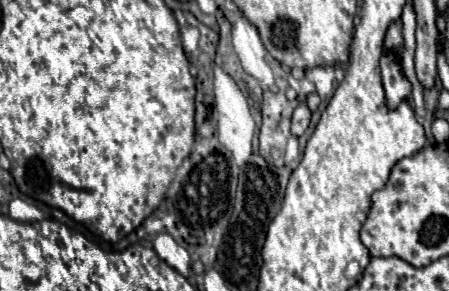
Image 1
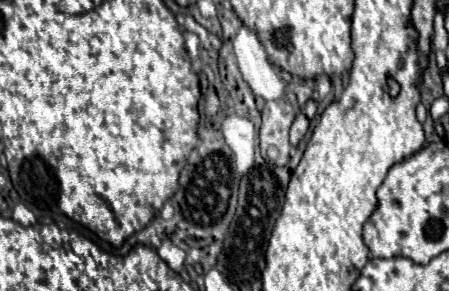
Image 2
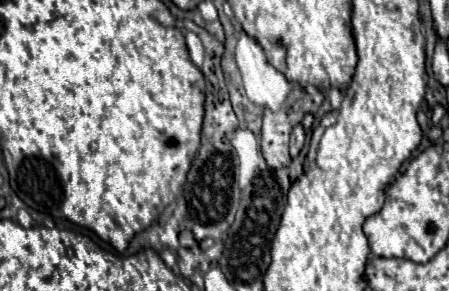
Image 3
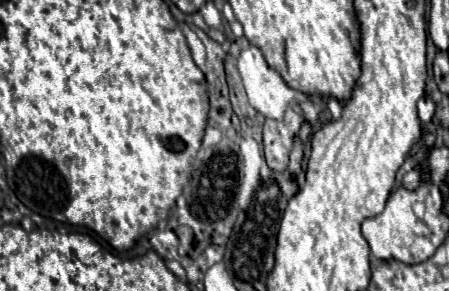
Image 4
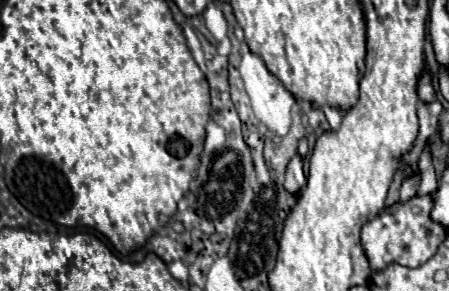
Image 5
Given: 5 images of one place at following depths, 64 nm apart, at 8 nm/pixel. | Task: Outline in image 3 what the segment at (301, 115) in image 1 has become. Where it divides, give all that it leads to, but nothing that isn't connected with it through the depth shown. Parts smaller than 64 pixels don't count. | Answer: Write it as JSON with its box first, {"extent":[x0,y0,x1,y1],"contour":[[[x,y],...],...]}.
{"extent":[290,124,306,156],"contour":[[[298,124],[292,134],[290,134],[290,154],[296,156],[300,152],[300,148],[304,146],[304,140],[306,140],[306,132],[304,132],[304,126]]]}

